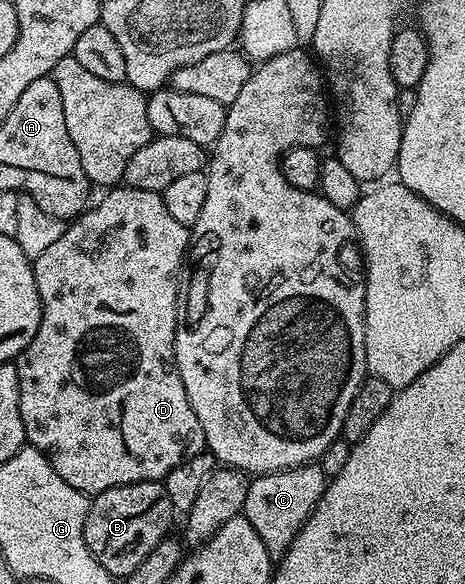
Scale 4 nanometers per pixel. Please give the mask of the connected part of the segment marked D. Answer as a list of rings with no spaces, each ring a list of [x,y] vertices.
[[[122,184],[117,188],[107,189],[103,194],[106,195],[104,195],[95,206],[93,203],[93,205],[83,210],[77,218],[73,219],[73,221],[67,225],[66,231],[60,236],[60,240],[54,241],[45,252],[40,252],[40,256],[33,259],[36,288],[40,292],[40,300],[42,301],[42,319],[40,320],[40,328],[36,328],[36,336],[32,336],[32,340],[22,349],[22,353],[19,354],[16,359],[18,368],[18,391],[20,392],[20,420],[24,420],[24,432],[26,433],[27,443],[36,447],[40,453],[50,461],[52,468],[56,468],[56,472],[60,472],[60,480],[68,480],[68,484],[72,484],[72,488],[76,488],[80,493],[87,496],[99,494],[108,488],[116,488],[120,484],[156,482],[165,479],[166,474],[172,472],[172,468],[179,466],[183,458],[187,457],[188,449],[186,450],[186,445],[189,444],[190,437],[196,434],[198,430],[196,412],[192,412],[192,404],[188,404],[188,392],[184,392],[184,384],[180,380],[178,365],[174,363],[174,330],[178,326],[180,317],[180,279],[184,274],[184,259],[188,254],[190,230],[187,229],[187,227],[181,226],[179,222],[168,213],[168,208],[164,208],[164,200],[159,191],[141,190],[140,188],[132,188],[131,186]]]

